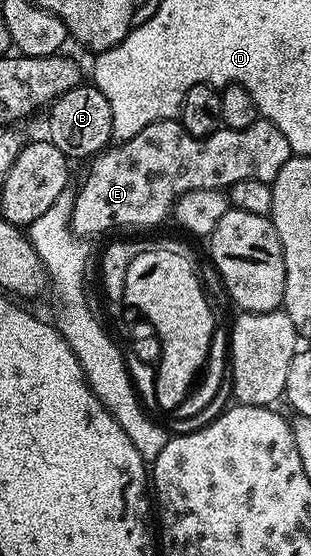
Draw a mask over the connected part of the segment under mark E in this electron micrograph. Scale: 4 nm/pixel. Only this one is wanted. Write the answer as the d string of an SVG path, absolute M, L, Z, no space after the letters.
M170 119L167 121L156 121L147 127L143 127L143 131L139 131L139 135L135 135L131 139L114 144L112 147L106 148L100 155L92 158L93 166L89 169L89 174L85 177L85 182L81 185L81 190L75 193L73 197L73 219L72 226L74 233L78 237L88 238L88 233L101 233L104 229L113 229L116 225L157 225L164 217L168 218L171 213L171 206L178 197L187 191L195 191L196 189L220 189L228 190L229 186L239 183L239 179L259 179L272 183L279 175L279 171L289 162L291 150L287 143L287 135L283 135L283 131L279 131L277 125L272 125L268 119L258 119L255 123L251 123L251 127L243 127L242 129L219 128L209 137L196 137L191 135L185 128L181 126L180 120Z

